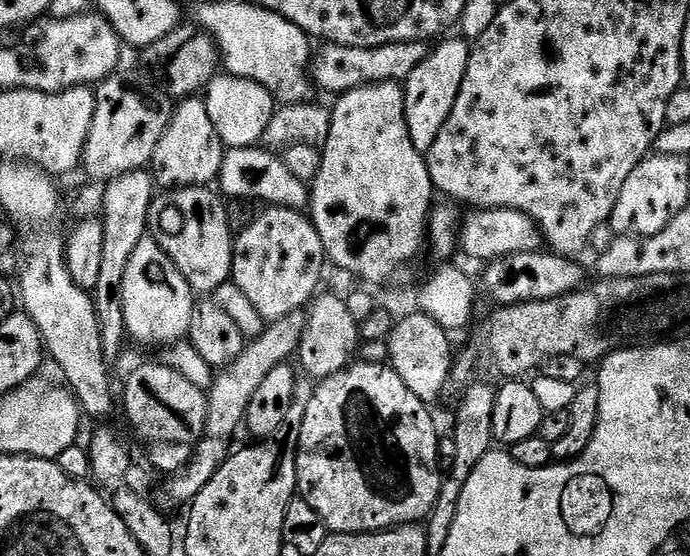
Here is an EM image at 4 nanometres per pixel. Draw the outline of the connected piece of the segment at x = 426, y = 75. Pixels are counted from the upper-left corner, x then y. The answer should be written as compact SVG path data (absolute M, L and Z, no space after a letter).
M459 35L456 36L442 41L438 46L436 44L429 56L409 74L403 85L402 115L406 121L408 136L412 139L412 145L421 154L426 154L431 149L440 130L443 129L460 100L460 87L468 69L470 44Z

